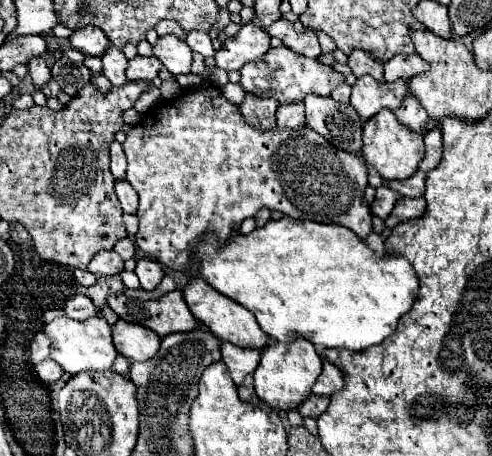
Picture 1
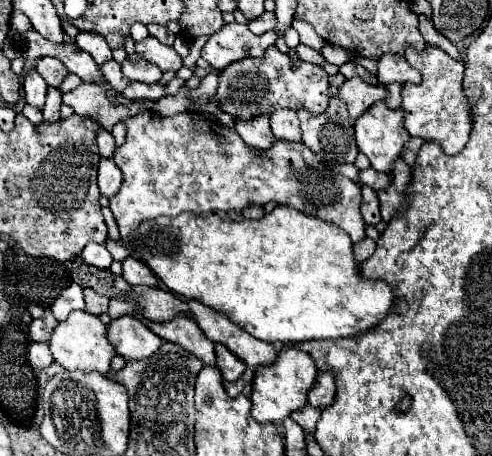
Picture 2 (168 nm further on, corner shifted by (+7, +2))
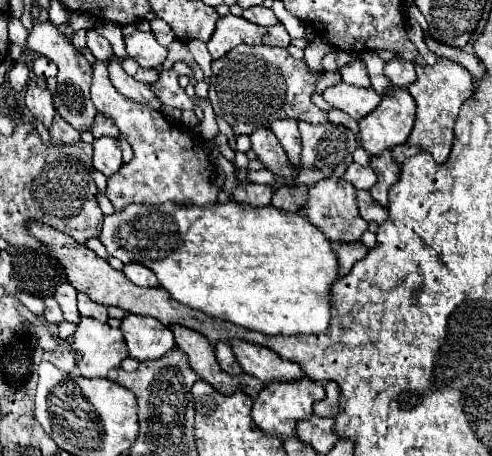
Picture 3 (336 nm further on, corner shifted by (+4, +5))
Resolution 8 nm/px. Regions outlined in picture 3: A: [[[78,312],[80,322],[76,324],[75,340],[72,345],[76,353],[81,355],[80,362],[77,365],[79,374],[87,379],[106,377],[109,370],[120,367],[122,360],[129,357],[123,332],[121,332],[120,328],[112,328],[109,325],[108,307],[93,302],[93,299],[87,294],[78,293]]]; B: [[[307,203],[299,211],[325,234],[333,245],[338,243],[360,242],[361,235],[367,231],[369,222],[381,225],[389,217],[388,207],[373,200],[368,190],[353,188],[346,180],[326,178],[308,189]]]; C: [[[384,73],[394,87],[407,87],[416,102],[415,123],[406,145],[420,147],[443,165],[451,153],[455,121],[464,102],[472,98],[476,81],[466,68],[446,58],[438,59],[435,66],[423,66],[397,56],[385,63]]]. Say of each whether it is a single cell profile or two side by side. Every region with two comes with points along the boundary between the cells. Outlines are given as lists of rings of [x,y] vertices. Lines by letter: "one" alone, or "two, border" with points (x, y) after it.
A: two, border (80, 317), (87, 316), (107, 323)
B: two, border (356, 191), (355, 200), (358, 213), (368, 222)
C: two, border (416, 63), (416, 77), (408, 87)

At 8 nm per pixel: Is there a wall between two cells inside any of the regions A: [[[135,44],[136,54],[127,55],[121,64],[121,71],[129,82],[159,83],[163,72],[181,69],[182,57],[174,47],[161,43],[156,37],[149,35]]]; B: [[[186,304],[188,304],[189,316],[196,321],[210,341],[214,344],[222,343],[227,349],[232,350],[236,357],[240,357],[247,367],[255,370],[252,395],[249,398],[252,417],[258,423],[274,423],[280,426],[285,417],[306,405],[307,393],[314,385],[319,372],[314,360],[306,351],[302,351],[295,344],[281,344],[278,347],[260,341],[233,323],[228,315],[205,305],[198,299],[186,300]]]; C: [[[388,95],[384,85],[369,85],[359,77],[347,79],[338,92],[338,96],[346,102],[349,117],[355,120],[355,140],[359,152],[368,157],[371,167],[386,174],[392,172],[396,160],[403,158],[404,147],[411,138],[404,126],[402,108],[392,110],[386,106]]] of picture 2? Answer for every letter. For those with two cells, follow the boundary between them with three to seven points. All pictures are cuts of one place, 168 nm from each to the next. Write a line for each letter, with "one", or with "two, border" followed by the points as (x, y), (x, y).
A: two, border (136, 54), (155, 64), (162, 72)
B: two, border (278, 347), (276, 356), (270, 362), (261, 364), (254, 369)
C: two, border (384, 102), (377, 100), (354, 119)

